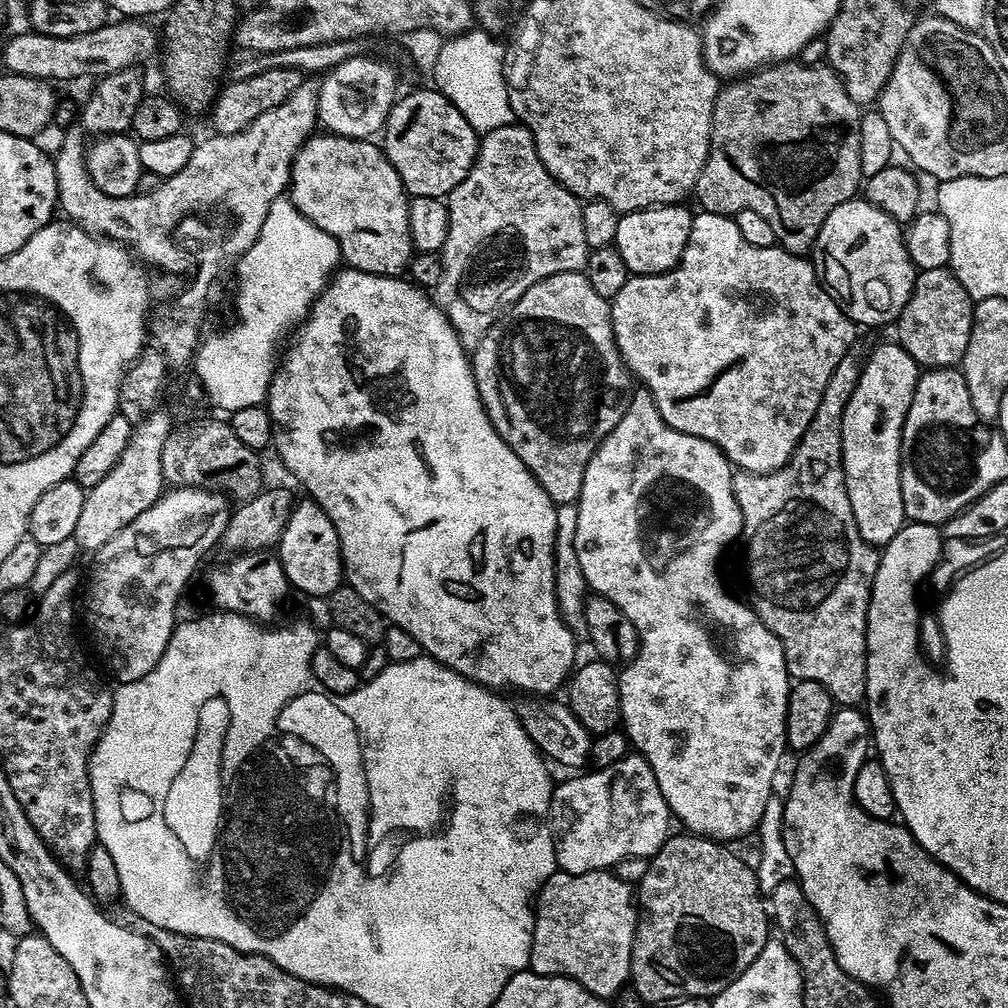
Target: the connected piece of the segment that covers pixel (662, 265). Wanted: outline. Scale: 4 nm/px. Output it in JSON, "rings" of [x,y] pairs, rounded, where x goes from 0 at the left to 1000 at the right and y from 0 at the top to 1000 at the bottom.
{"rings":[[[678,201],[652,202],[649,206],[638,206],[616,213],[609,245],[613,252],[617,252],[617,260],[621,260],[626,273],[652,274],[671,265],[681,248],[688,213],[688,207],[679,205],[683,204]]]}

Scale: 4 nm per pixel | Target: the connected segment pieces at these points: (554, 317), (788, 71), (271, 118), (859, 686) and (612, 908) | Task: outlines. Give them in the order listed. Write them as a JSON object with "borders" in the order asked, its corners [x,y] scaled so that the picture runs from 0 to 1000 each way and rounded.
{"borders":[[[[578,269],[546,272],[546,276],[538,276],[525,290],[518,292],[518,296],[511,298],[492,320],[486,323],[486,327],[482,327],[478,339],[474,339],[474,343],[467,350],[466,360],[470,379],[474,383],[476,398],[490,427],[494,427],[494,431],[502,438],[502,442],[506,442],[506,446],[510,446],[510,450],[514,450],[514,454],[518,454],[520,461],[528,467],[530,474],[536,479],[538,486],[542,486],[542,490],[548,495],[549,500],[553,502],[570,500],[575,494],[577,474],[581,474],[581,462],[585,458],[589,446],[593,446],[593,442],[601,435],[601,431],[605,431],[605,427],[609,427],[609,423],[613,423],[613,419],[617,419],[617,411],[623,405],[623,398],[626,397],[629,388],[629,374],[623,368],[623,364],[619,362],[619,356],[616,355],[613,343],[609,339],[606,301],[599,298],[597,292],[589,289],[589,284],[585,284]]],[[[789,59],[780,60],[755,66],[741,75],[719,82],[710,93],[710,104],[706,110],[706,140],[700,161],[692,173],[688,198],[694,201],[693,205],[697,209],[717,214],[729,215],[730,211],[736,208],[748,208],[755,216],[760,216],[760,220],[764,220],[773,245],[779,246],[781,250],[787,250],[790,254],[805,251],[806,241],[812,236],[812,228],[815,228],[815,220],[819,220],[823,208],[827,208],[827,204],[835,204],[835,200],[846,197],[854,189],[852,135],[854,114],[854,104],[845,100],[843,93],[839,93],[839,89],[835,85],[832,73],[817,62],[810,64],[798,64]]],[[[303,77],[280,105],[256,113],[256,117],[236,133],[207,134],[207,139],[199,143],[197,140],[191,146],[188,161],[185,161],[177,173],[160,178],[152,191],[130,194],[101,192],[101,188],[93,185],[87,166],[83,164],[84,129],[78,121],[70,123],[63,128],[60,148],[54,151],[59,209],[64,210],[68,219],[92,234],[126,244],[144,263],[166,268],[177,257],[177,242],[171,234],[177,218],[182,214],[209,211],[209,206],[219,206],[223,210],[221,213],[230,219],[233,227],[230,246],[234,246],[239,255],[252,244],[256,228],[260,228],[260,220],[264,220],[268,200],[283,193],[296,149],[314,130],[316,96],[317,79]]],[[[846,347],[838,351],[835,355],[835,359],[831,359],[831,363],[827,363],[827,371],[823,371],[823,379],[819,379],[819,387],[815,391],[815,399],[812,399],[812,407],[810,408],[811,416],[804,419],[804,423],[800,427],[800,431],[796,431],[796,435],[792,438],[792,442],[788,446],[786,453],[776,461],[772,466],[767,468],[739,468],[737,466],[730,466],[726,469],[726,485],[728,486],[728,494],[732,498],[732,502],[736,506],[736,514],[738,515],[739,525],[744,526],[741,529],[742,536],[740,538],[740,562],[742,563],[743,575],[750,579],[750,588],[747,589],[746,595],[744,594],[744,601],[750,606],[750,610],[754,612],[754,616],[764,624],[765,627],[770,628],[770,631],[776,637],[778,642],[778,660],[782,663],[783,672],[787,676],[791,675],[803,675],[804,677],[812,677],[819,684],[819,686],[825,690],[826,695],[833,700],[853,700],[858,697],[857,686],[859,685],[859,657],[861,656],[861,598],[865,592],[865,578],[869,572],[869,566],[873,561],[873,548],[870,547],[866,541],[859,538],[859,534],[855,534],[855,530],[851,530],[851,522],[847,518],[847,506],[843,506],[843,494],[839,490],[839,478],[837,477],[837,462],[835,460],[835,415],[833,412],[839,407],[839,399],[843,399],[843,391],[847,391],[847,383],[851,383],[851,375],[853,374],[853,368],[857,366],[857,357],[855,353],[852,353],[852,348]]],[[[553,863],[536,884],[540,893],[532,890],[530,907],[544,909],[544,921],[556,925],[556,933],[560,933],[560,940],[563,940],[563,952],[571,952],[575,944],[579,944],[583,952],[591,952],[591,964],[567,964],[564,970],[572,972],[591,988],[610,989],[616,983],[614,980],[624,975],[627,966],[627,939],[633,908],[628,878],[603,863],[594,868],[577,869]]]]}

